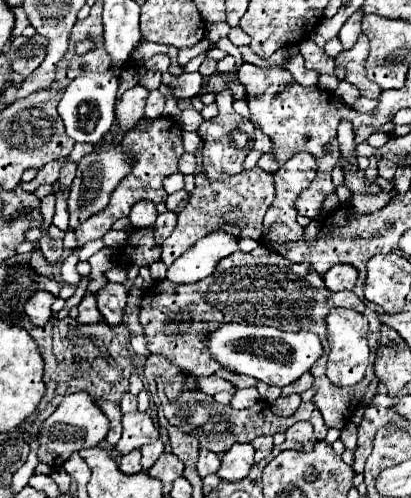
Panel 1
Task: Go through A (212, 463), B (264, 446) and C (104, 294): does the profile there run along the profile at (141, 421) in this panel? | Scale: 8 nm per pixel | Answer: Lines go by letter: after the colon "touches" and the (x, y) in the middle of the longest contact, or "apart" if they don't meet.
A: apart
B: apart
C: apart

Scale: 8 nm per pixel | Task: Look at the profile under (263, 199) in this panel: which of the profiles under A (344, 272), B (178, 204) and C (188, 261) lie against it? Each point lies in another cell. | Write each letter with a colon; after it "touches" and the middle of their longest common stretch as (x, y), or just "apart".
A: apart
B: touches (184, 206)
C: touches (200, 239)

